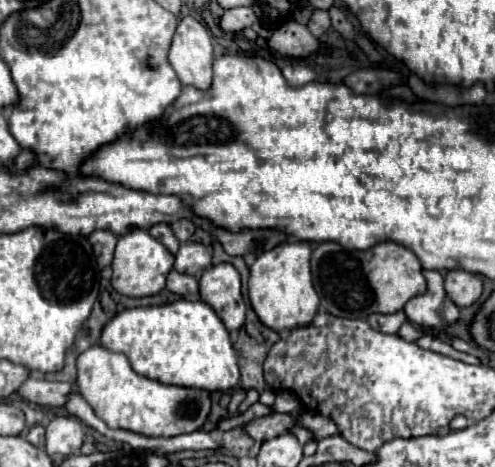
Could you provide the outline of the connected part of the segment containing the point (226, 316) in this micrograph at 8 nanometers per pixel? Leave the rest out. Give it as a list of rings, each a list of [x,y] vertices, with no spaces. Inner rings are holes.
[[[214,264],[200,278],[200,298],[220,316],[228,332],[244,324],[246,306],[240,286],[240,274],[232,264]]]

